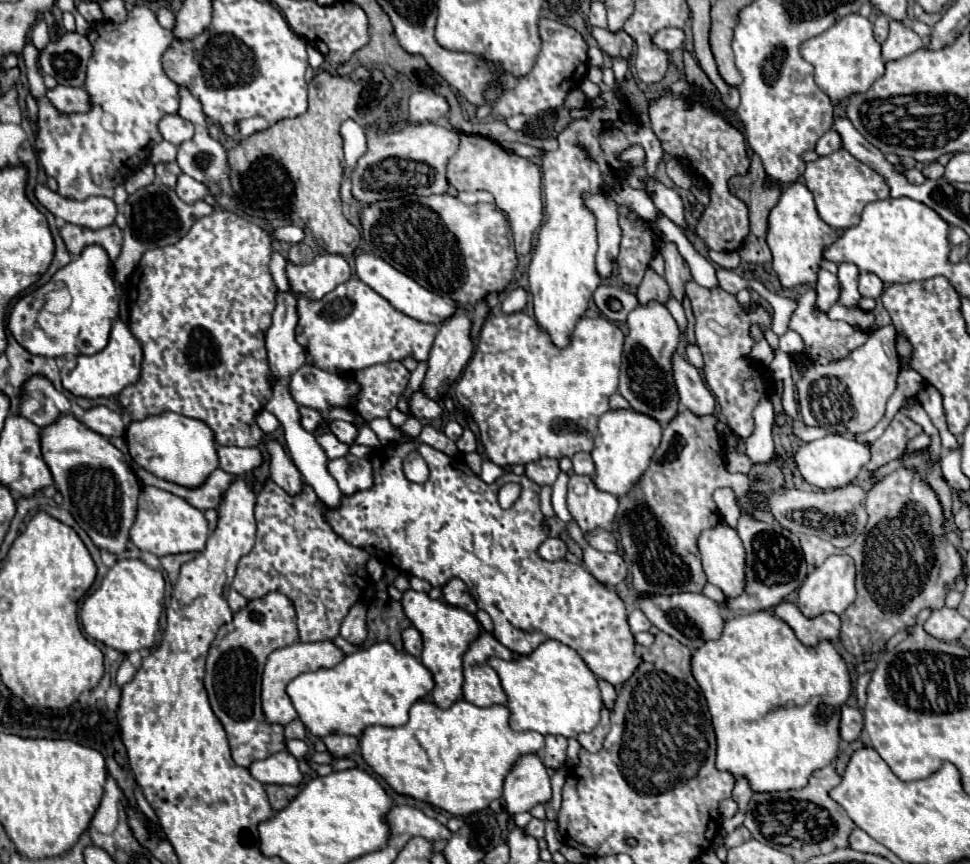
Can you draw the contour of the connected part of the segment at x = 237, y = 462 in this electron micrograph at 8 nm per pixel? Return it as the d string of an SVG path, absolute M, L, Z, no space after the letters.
M219 446L217 454L219 454L219 468L229 474L235 474L235 476L249 474L255 468L259 468L263 462L263 454L259 448Z

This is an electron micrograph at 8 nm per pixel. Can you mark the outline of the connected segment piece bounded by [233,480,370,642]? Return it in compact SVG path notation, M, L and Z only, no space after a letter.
M269 480L257 496L255 518L257 542L253 550L239 560L233 588L247 600L277 590L295 604L301 640L317 642L335 638L349 608L361 598L370 583L365 572L369 554L361 548L353 548L333 532L309 484L305 484L301 496L289 496Z

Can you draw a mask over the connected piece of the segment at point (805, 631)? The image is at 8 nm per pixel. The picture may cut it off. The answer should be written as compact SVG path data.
M783 602L775 608L775 614L789 624L789 628L795 632L795 636L805 644L805 646L817 646L821 640L829 642L839 642L841 640L841 620L833 612L825 612L813 620L801 616L797 612L795 604Z

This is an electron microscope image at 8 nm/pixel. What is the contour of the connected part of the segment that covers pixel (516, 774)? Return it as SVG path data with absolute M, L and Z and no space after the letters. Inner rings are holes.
M527 754L517 760L503 784L503 802L509 816L529 812L537 804L551 800L549 772L537 754Z

